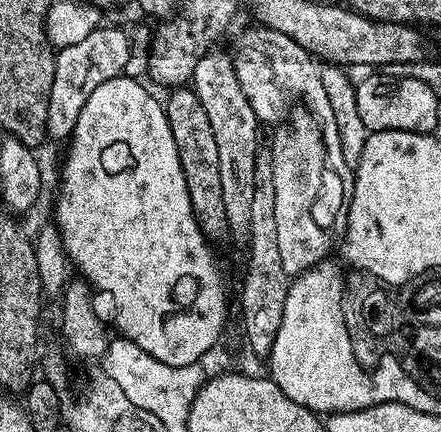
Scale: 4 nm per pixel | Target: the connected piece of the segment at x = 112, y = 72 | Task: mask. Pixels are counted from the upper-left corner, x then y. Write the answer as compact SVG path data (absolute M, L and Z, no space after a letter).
M101 26L94 29L82 42L75 46L66 46L55 53L56 65L54 78L48 95L48 117L44 123L49 141L67 141L71 137L75 124L78 122L76 112L82 114L82 106L86 106L86 98L102 86L102 82L110 82L121 75L128 64L128 36L120 28Z

